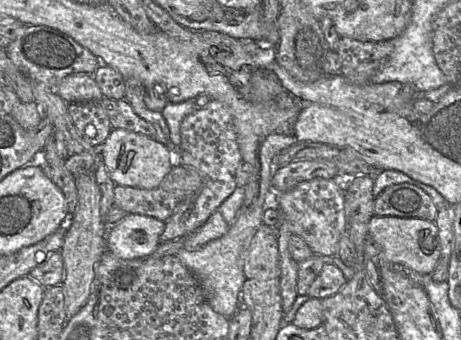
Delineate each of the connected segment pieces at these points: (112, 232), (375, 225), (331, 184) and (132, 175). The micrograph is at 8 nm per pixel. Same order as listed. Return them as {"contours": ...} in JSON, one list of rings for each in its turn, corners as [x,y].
{"contours":[[[[129,213],[112,227],[106,227],[106,248],[124,260],[148,257],[159,246],[164,227],[164,221]]],[[[373,215],[368,222],[368,235],[381,246],[381,256],[375,260],[401,265],[422,275],[432,274],[441,257],[439,230],[435,221]]],[[[334,178],[304,181],[277,195],[277,203],[292,233],[304,238],[315,254],[330,257],[338,255],[339,240],[348,226],[345,199],[345,190]]],[[[113,129],[100,146],[100,162],[106,167],[116,185],[154,189],[169,174],[176,162],[174,151],[169,145],[126,129]]]]}

